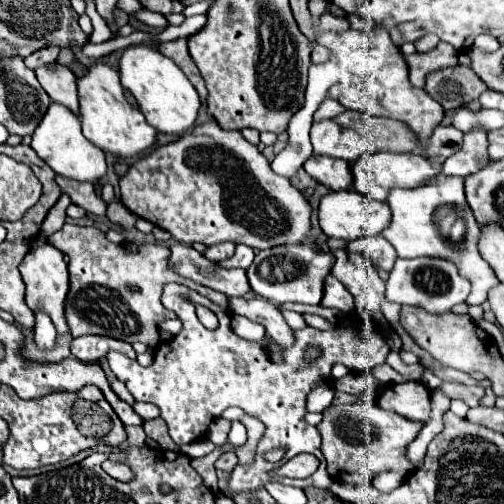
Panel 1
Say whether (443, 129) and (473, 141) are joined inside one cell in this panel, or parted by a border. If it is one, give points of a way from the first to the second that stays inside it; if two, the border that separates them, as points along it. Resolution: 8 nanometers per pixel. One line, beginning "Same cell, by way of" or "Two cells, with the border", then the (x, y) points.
Two cells, with the border (440, 166), (443, 165), (446, 158), (460, 150), (464, 134)

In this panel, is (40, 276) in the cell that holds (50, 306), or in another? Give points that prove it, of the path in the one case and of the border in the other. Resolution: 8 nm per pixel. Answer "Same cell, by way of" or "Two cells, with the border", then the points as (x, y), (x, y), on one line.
Same cell, by way of (50, 291)

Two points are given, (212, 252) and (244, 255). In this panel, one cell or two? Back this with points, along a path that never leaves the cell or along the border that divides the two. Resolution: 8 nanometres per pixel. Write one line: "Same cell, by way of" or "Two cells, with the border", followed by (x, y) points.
Two cells, with the border (218, 263), (233, 258), (237, 245)

